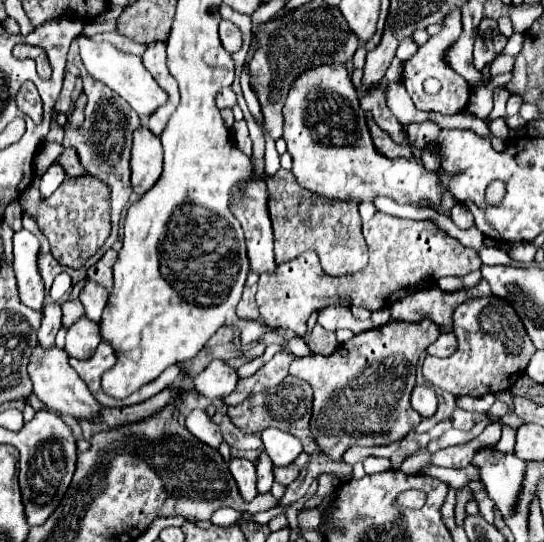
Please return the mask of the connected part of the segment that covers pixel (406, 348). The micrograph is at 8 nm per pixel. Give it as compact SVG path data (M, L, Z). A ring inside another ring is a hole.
M430 319L422 323L390 321L384 327L354 335L342 343L332 355L296 357L290 363L290 373L306 379L314 389L314 415L310 433L316 445L330 461L340 461L352 445L386 445L404 439L420 421L408 401L414 389L418 357L440 335L440 327Z

